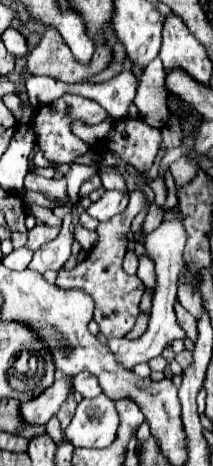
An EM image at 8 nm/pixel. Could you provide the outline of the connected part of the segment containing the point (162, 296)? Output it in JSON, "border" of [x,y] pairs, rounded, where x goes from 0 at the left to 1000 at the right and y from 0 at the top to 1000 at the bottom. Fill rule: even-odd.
{"border":[[[817,468],[789,476],[761,476],[714,502],[685,506],[676,528],[704,541],[723,567],[732,567],[732,631],[714,644],[714,674],[704,674],[704,691],[695,691],[695,708],[667,725],[648,730],[601,730],[601,725],[507,725],[507,742],[526,747],[545,773],[563,781],[582,781],[592,790],[620,790],[657,777],[695,777],[723,764],[761,760],[770,742],[808,730],[873,730],[873,712],[836,700],[826,691],[826,674],[817,674],[817,648],[826,648],[826,605],[836,605],[836,584],[864,575],[864,558],[854,558],[854,536],[873,524],[873,498],[864,485],[845,481],[854,472]]]}

